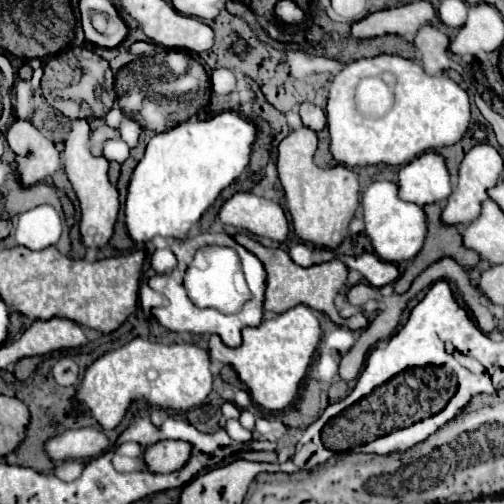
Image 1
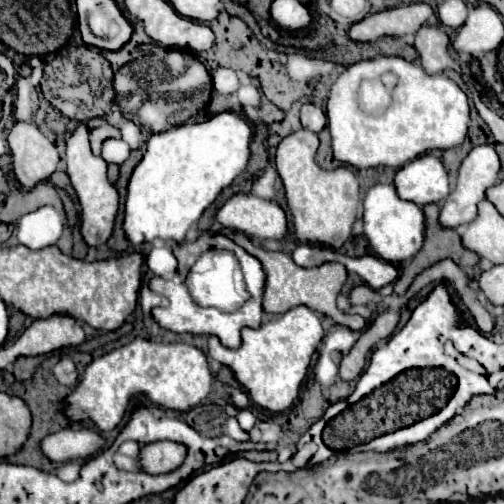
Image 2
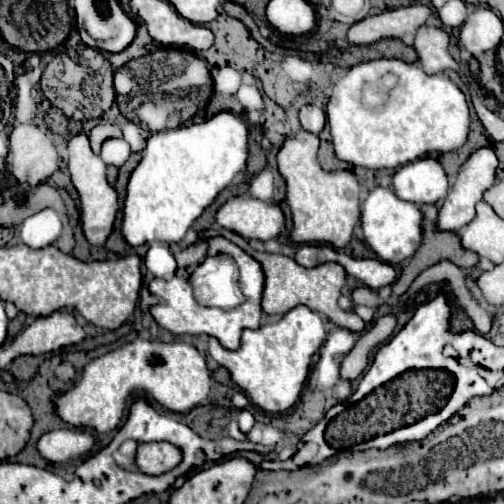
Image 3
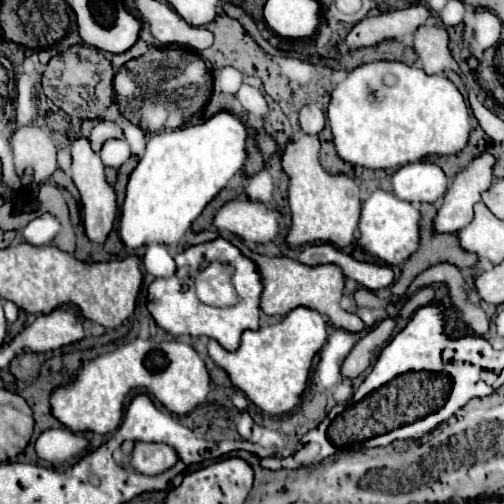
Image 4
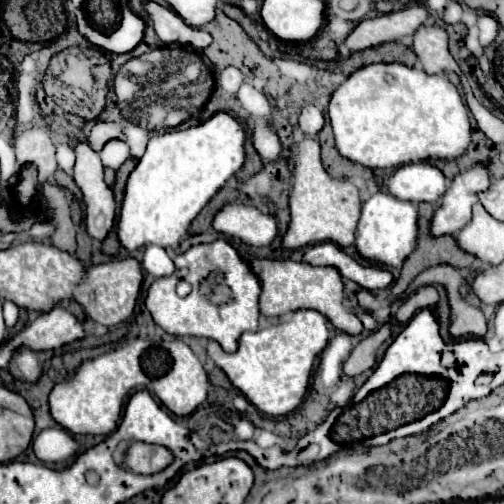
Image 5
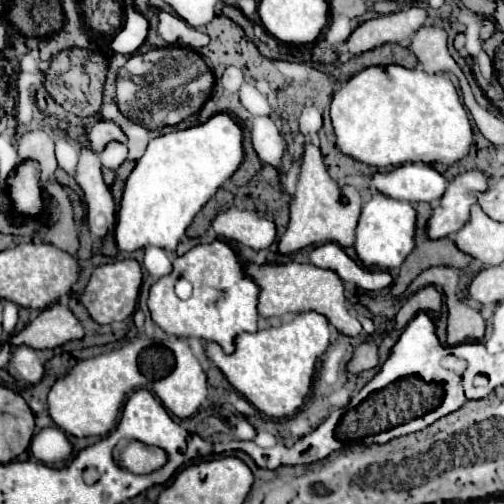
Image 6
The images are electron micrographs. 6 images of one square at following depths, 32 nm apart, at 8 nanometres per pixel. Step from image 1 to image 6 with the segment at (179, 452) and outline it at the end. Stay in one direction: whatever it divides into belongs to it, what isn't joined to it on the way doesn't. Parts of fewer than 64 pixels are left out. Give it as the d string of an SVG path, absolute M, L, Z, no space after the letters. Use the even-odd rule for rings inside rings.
M130 442L120 452L120 464L134 474L150 474L160 470L168 462L168 454L158 446L148 446L142 442Z

